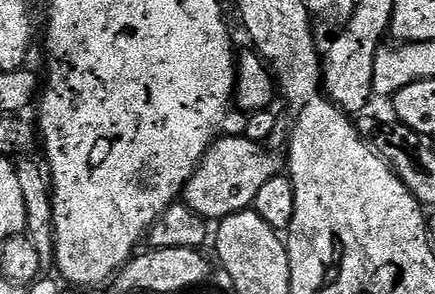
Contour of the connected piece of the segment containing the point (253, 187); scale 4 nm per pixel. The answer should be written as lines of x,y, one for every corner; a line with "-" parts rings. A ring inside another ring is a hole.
224,135
213,141
182,194
183,204
212,223
219,223
243,209
253,208
261,187
282,173
281,158
279,161
274,154
267,153
263,144
243,135
232,136

